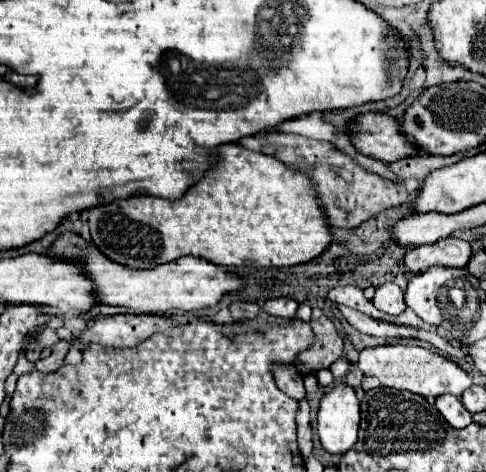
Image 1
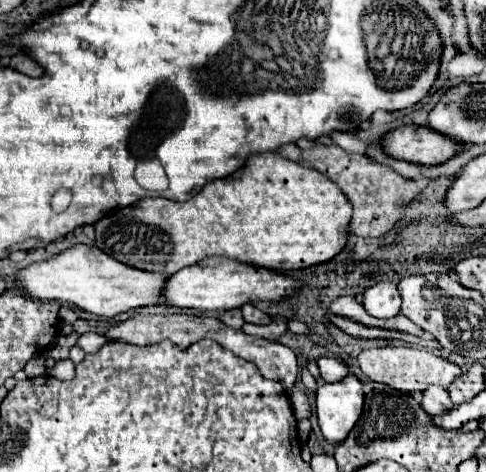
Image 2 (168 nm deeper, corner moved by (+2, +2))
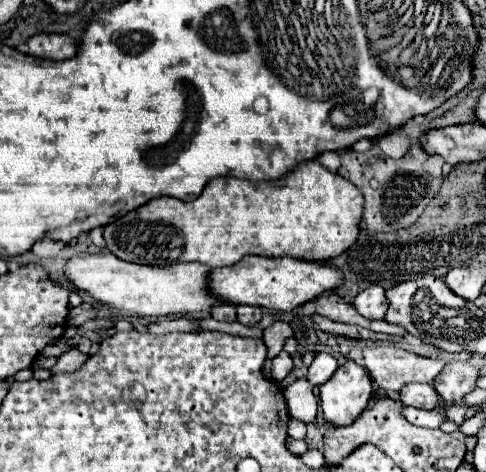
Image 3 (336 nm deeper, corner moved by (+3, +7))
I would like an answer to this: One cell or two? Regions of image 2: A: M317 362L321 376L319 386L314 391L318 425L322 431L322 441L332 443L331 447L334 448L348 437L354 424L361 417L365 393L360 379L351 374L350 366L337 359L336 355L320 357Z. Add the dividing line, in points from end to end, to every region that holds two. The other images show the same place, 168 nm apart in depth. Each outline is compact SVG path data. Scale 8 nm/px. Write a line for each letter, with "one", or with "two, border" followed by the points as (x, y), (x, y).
A: two, border (350, 373), (332, 382), (320, 381)

